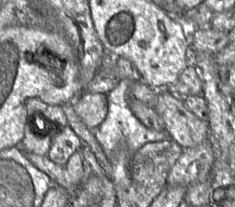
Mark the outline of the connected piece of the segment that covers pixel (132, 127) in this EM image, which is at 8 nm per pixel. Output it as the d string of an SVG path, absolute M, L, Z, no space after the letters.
M120 79L116 87L106 96L108 101L107 116L99 126L92 130L109 160L112 160L120 149L126 149L132 157L132 155L144 144L169 138L165 130L155 131L147 128L132 112L130 108L130 80Z

